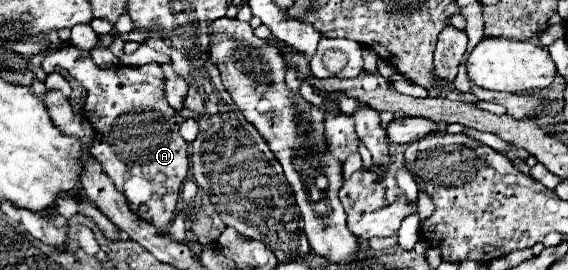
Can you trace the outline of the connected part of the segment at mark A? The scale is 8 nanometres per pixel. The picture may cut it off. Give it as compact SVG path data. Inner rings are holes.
M65 46L43 60L47 72L53 70L53 58L55 68L67 70L87 90L85 118L97 132L91 154L101 162L115 188L123 190L131 212L151 222L159 232L165 232L175 216L179 190L189 170L189 144L177 132L183 118L165 100L161 66L99 68L93 64L89 52Z

